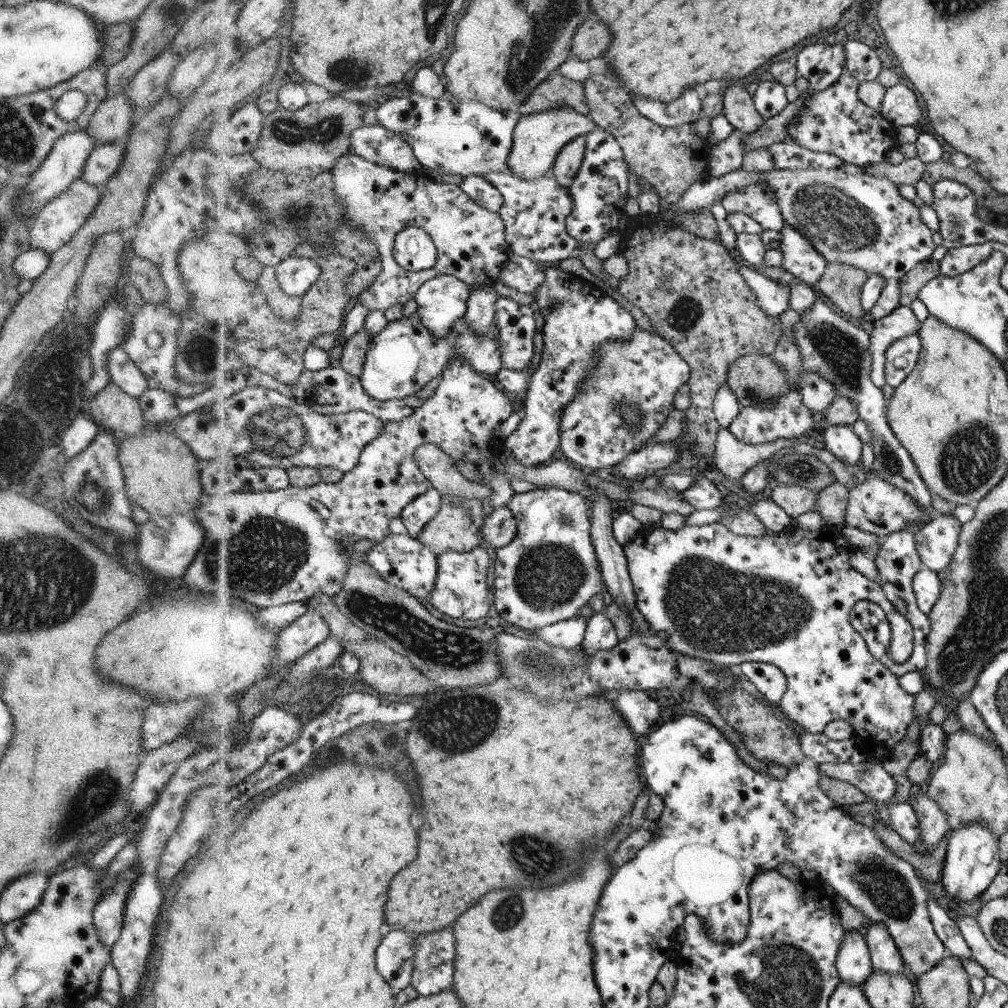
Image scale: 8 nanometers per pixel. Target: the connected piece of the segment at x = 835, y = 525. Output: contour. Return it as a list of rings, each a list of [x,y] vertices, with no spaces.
[[[837,480],[817,492],[814,510],[822,514],[826,528],[840,531],[845,526],[846,507],[849,505],[849,488]]]

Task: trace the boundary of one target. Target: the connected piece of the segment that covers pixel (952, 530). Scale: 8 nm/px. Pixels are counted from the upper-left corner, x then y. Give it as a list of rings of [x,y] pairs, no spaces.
[[[937,513],[930,522],[921,525],[914,534],[914,544],[924,567],[940,572],[951,561],[961,525],[953,514]]]

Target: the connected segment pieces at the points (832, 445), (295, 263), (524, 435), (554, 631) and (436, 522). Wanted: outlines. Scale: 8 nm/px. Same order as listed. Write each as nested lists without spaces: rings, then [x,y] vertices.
[[[850,425],[829,426],[822,447],[846,466],[856,466],[861,460],[862,440]]]
[[[306,256],[290,257],[277,269],[277,277],[282,288],[294,297],[304,297],[320,280],[320,276],[322,276],[322,266]]]
[[[546,265],[542,267],[542,272],[544,272],[544,282],[532,292],[534,298],[536,298],[536,303],[540,308],[540,312],[544,318],[544,328],[543,328],[543,347],[541,348],[542,360],[540,364],[538,364],[538,369],[535,370],[534,373],[531,374],[530,384],[528,388],[528,392],[526,394],[526,398],[524,400],[523,412],[524,416],[522,417],[522,422],[518,425],[518,430],[509,434],[506,437],[506,447],[511,452],[512,456],[515,460],[520,461],[524,466],[533,466],[537,467],[540,464],[543,464],[547,460],[552,457],[552,454],[558,450],[560,447],[560,431],[558,428],[561,426],[561,416],[562,412],[564,412],[564,408],[578,396],[578,392],[580,392],[580,388],[582,388],[582,384],[584,384],[584,378],[588,376],[588,372],[592,372],[592,370],[596,370],[596,360],[594,360],[594,356],[596,356],[596,350],[600,350],[600,346],[602,344],[606,344],[606,342],[628,342],[630,338],[632,338],[632,334],[634,334],[634,328],[636,328],[636,322],[634,322],[634,318],[630,316],[630,312],[625,310],[618,304],[618,302],[614,302],[610,296],[606,296],[606,294],[602,294],[600,292],[600,288],[591,284],[588,281],[580,280],[578,277],[564,272],[559,266]]]
[[[574,616],[553,625],[543,626],[534,633],[542,642],[550,643],[550,646],[573,649],[581,646],[586,627],[586,618]]]
[[[446,496],[446,498],[443,498],[440,514],[428,524],[418,538],[438,556],[450,551],[467,553],[482,545],[480,534],[483,525],[484,508],[482,508],[480,500],[466,500],[466,498],[460,498],[460,496],[448,498]]]

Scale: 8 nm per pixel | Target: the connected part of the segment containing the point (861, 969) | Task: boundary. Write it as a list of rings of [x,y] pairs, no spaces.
[[[846,930],[836,965],[841,982],[863,986],[868,980],[873,966],[867,942],[860,932]]]

